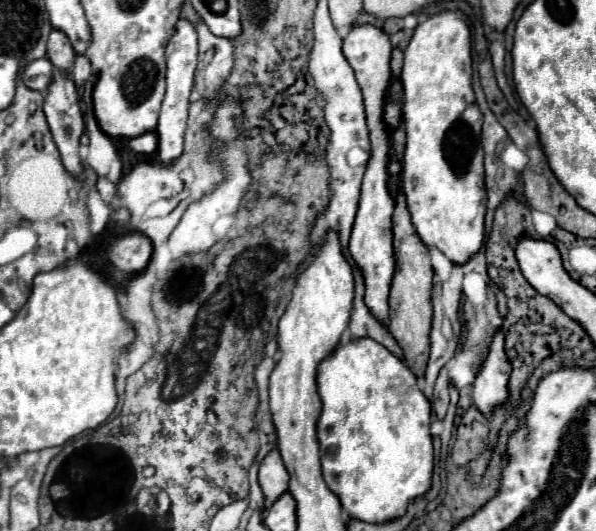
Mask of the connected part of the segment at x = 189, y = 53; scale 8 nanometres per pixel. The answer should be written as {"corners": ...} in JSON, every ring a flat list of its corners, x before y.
{"corners":[[179,18,175,32,165,48,165,58,167,58,167,92,165,92,165,100,163,100,159,124,157,124,157,138,159,138,157,154,159,154,159,160,171,162,183,152,183,134,185,134,185,124,187,124,189,92,193,88,193,72,197,66,197,32,189,20]]}

